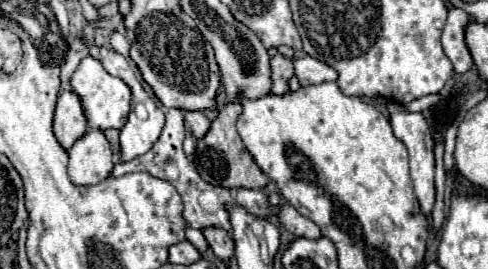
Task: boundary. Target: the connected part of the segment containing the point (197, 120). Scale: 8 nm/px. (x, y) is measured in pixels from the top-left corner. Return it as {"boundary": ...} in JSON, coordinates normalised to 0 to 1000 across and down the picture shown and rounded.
{"boundary":[[[408,409],[379,416],[379,454],[387,461],[387,476],[391,476],[400,513],[416,513],[420,491],[428,483],[428,461],[432,461],[432,446],[416,416],[408,416]]]}

